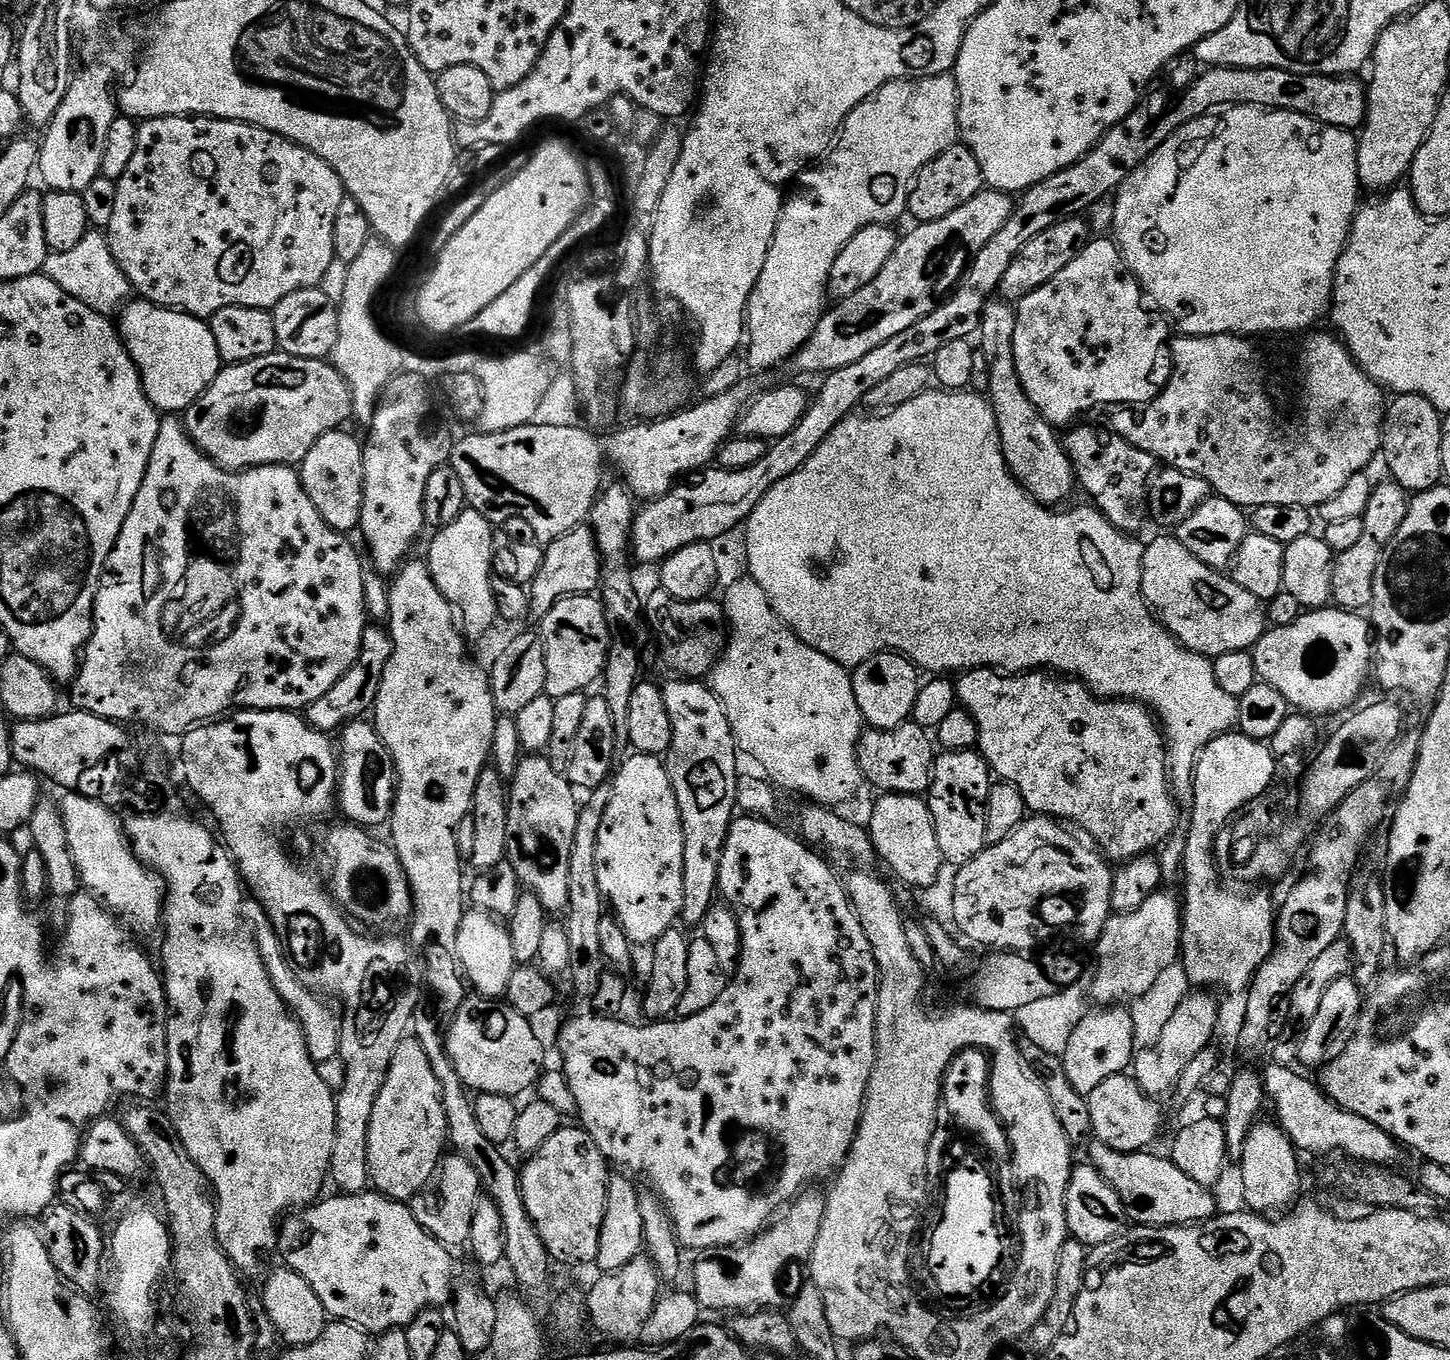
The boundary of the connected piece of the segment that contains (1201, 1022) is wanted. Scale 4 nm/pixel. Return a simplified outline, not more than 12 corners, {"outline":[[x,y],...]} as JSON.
{"outline":[[1189,994],[1151,1050],[1134,1058],[1134,1079],[1160,1098],[1213,1043],[1220,1012]]}

